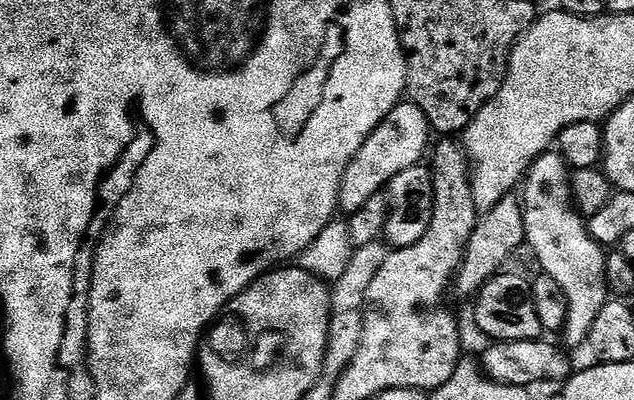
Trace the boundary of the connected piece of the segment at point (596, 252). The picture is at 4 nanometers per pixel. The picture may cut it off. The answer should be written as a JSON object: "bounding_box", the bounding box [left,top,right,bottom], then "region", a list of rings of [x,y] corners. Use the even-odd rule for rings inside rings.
{"bounding_box":[522,151,610,346],"region":[[[552,151],[541,155],[528,168],[528,175],[522,182],[522,204],[526,223],[524,240],[527,248],[532,248],[532,253],[540,264],[539,272],[554,279],[562,287],[568,300],[563,344],[583,346],[590,335],[590,327],[594,327],[594,319],[598,319],[598,311],[602,311],[602,307],[610,299],[608,258],[605,246],[592,238],[587,220],[574,204],[572,182],[569,174],[564,174],[563,168],[565,166]]]}

